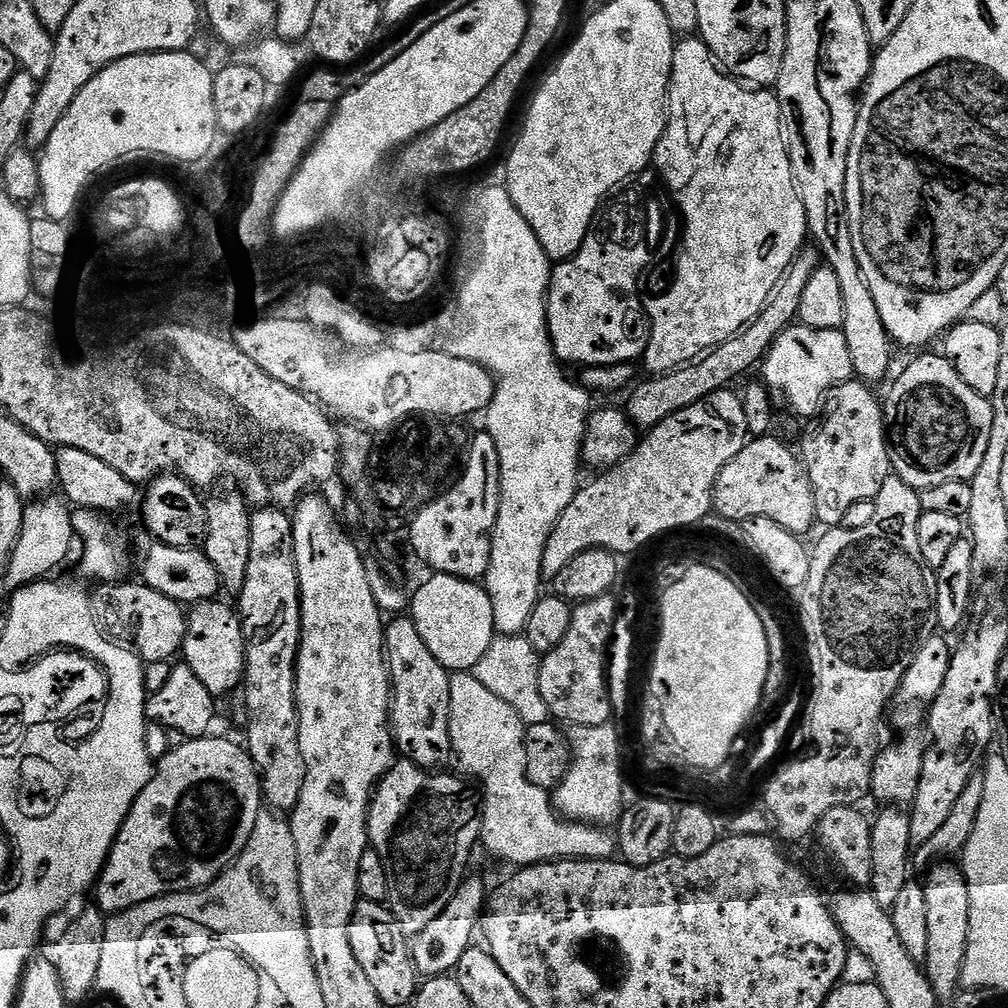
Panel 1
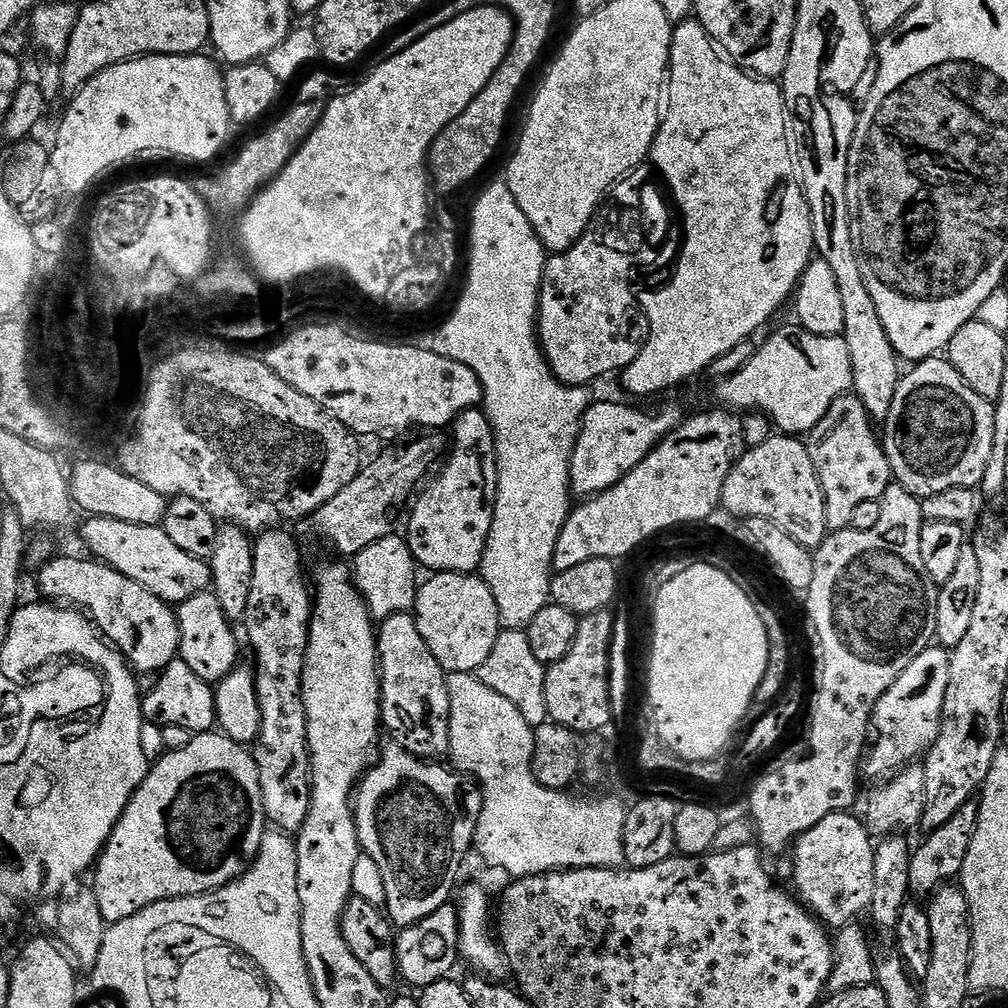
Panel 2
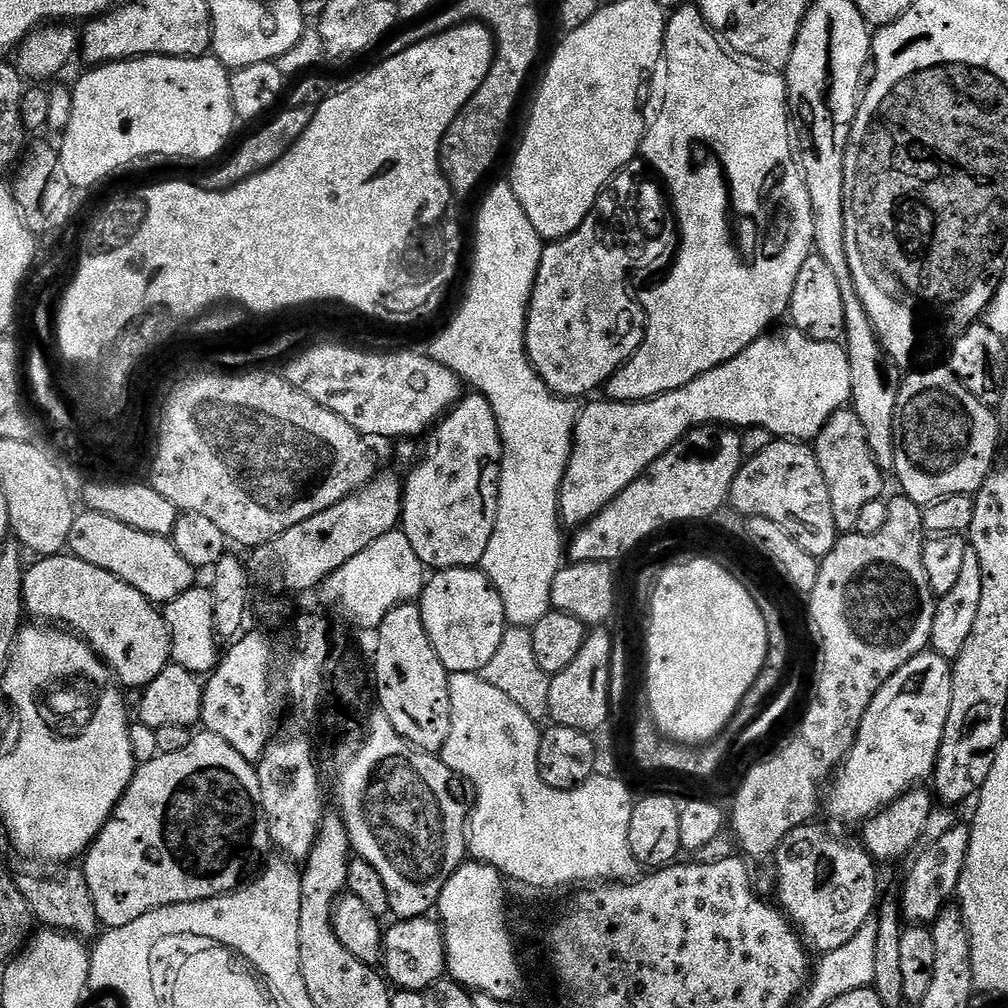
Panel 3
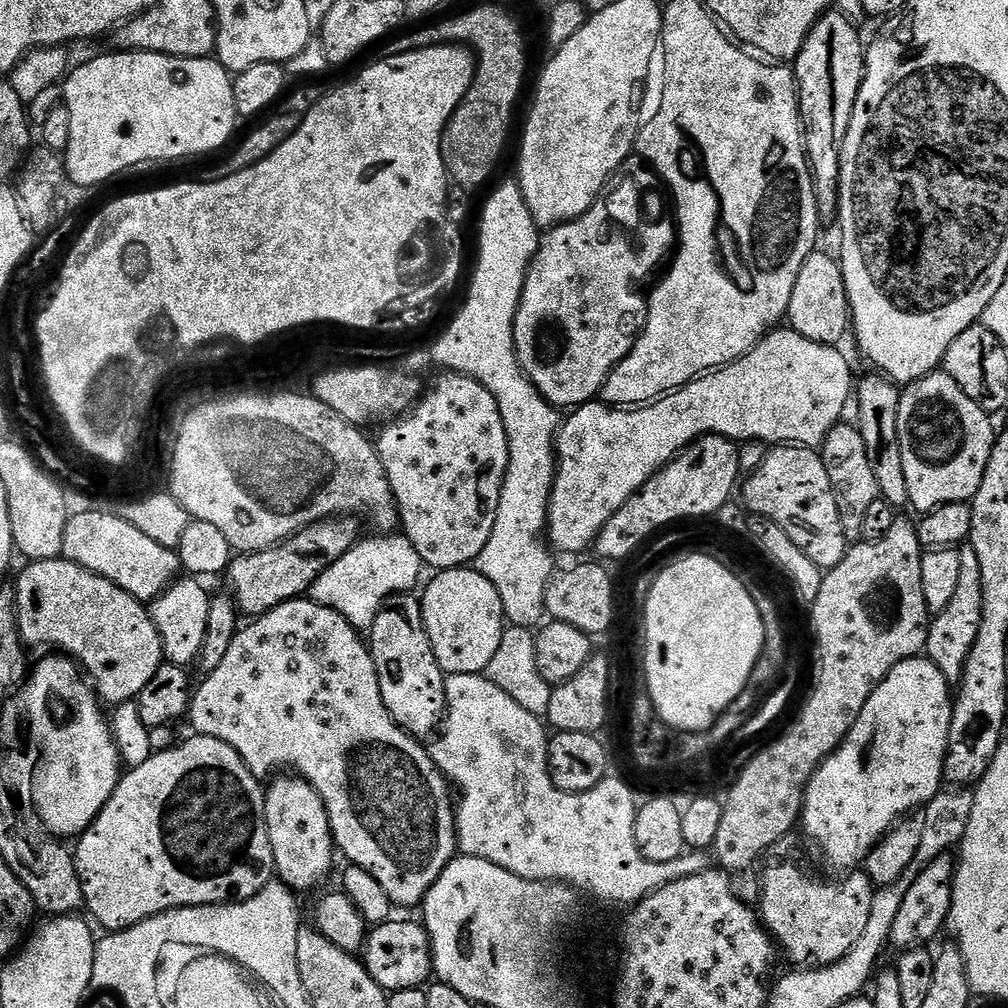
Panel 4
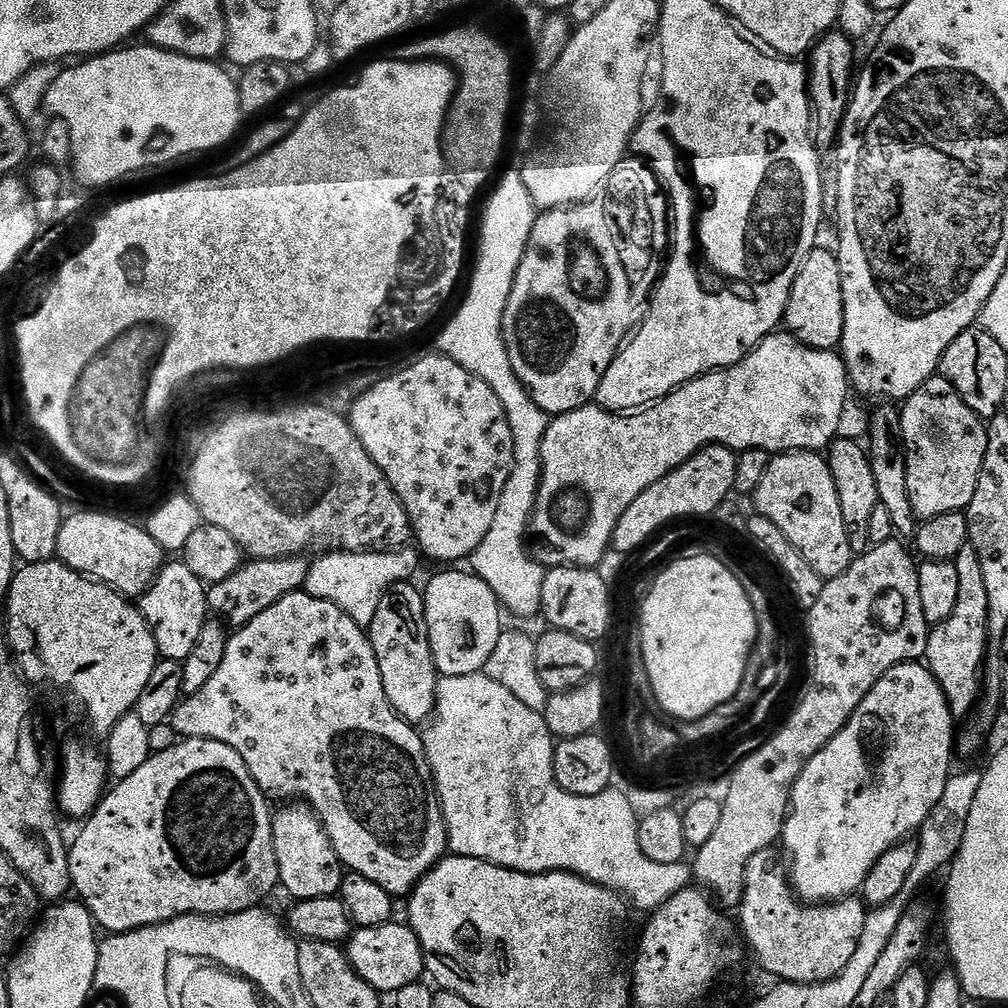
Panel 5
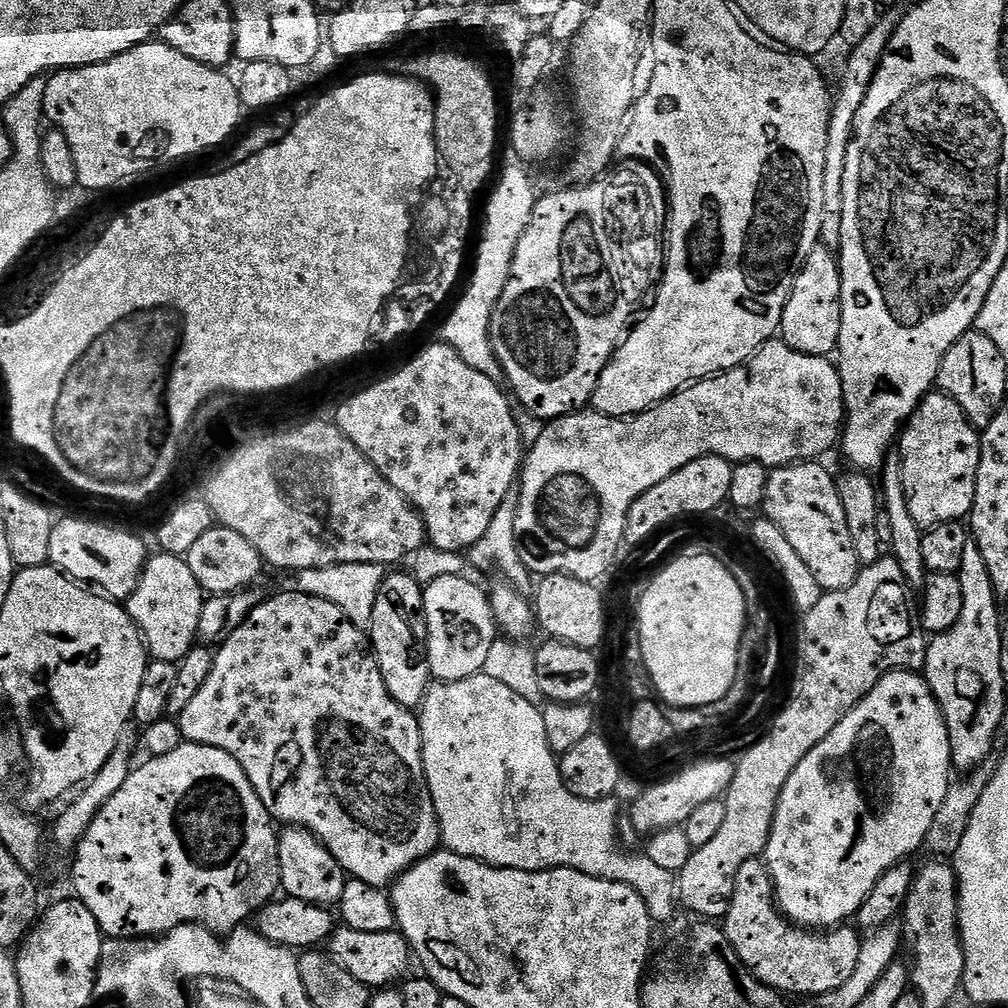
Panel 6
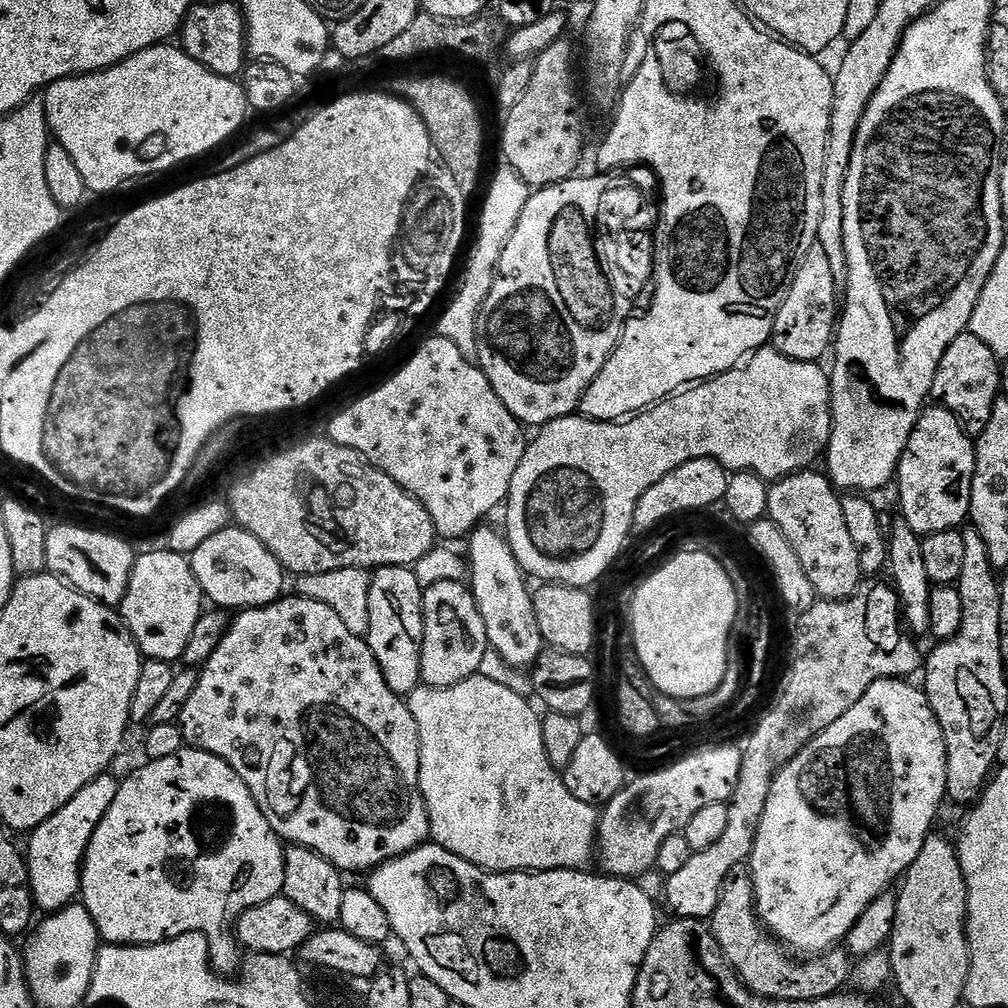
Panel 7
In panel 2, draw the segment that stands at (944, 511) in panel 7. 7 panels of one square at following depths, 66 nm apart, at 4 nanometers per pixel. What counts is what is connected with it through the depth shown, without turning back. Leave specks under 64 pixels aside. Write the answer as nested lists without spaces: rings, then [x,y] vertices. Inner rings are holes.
[[[933,358],[930,360],[921,360],[913,363],[912,368],[903,373],[898,382],[898,386],[894,390],[894,402],[890,406],[890,414],[882,421],[882,443],[884,445],[884,453],[892,467],[892,474],[895,483],[914,494],[917,498],[933,496],[934,494],[942,494],[942,490],[954,490],[955,488],[975,488],[979,489],[982,478],[986,474],[986,465],[990,462],[990,450],[994,446],[994,404],[993,401],[982,398],[978,394],[974,394],[974,390],[970,390],[970,386],[966,386],[966,382],[962,378],[962,374],[958,374],[958,370],[954,370],[954,366],[946,358]]]

